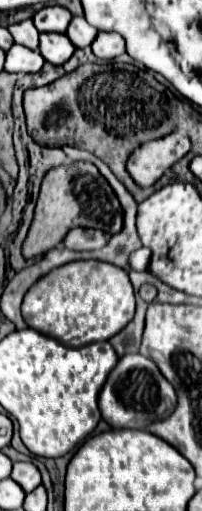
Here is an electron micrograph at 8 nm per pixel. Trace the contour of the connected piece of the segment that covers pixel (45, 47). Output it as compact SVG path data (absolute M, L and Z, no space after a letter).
M40 33L40 53L52 65L66 63L74 49L76 47L64 33Z

